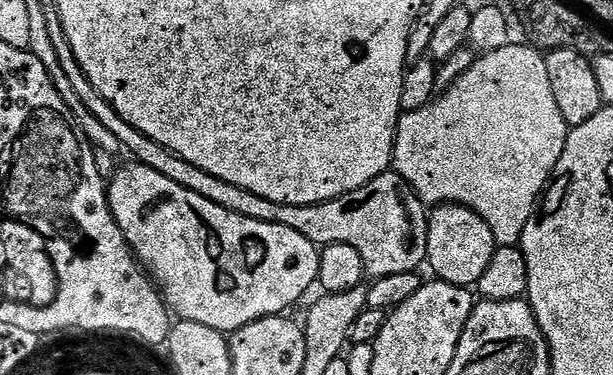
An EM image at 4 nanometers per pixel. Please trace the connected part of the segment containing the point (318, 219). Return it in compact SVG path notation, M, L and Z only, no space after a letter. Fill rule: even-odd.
M67 58L62 63L73 89L80 95L84 105L106 129L111 130L120 139L124 149L128 153L131 151L135 155L132 157L138 163L165 174L165 178L173 178L173 182L193 190L193 194L201 194L201 198L209 198L209 202L217 202L217 206L225 206L225 210L233 210L233 214L241 214L245 218L270 224L289 226L317 246L353 246L353 250L357 250L357 254L361 254L365 262L367 276L375 280L381 280L387 275L414 272L424 267L427 259L429 212L417 193L409 186L409 182L405 182L405 178L401 178L398 172L382 172L380 176L373 178L373 182L320 204L269 202L257 194L249 194L249 190L241 190L229 182L221 182L221 178L213 178L213 174L185 162L181 157L173 155L165 146L153 142L148 136L129 126L129 122L125 122L121 114L117 114L117 110L113 110L108 100L91 85L75 59Z

